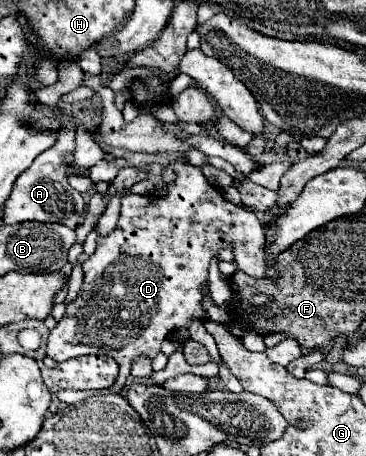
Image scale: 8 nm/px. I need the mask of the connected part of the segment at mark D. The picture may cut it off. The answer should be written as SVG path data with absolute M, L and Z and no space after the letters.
M171 163L177 171L177 181L169 185L169 195L125 195L121 201L119 221L113 233L97 237L95 253L83 263L83 275L101 275L91 283L81 285L79 297L67 305L65 317L49 333L47 355L55 361L67 361L79 355L109 353L119 363L119 377L115 385L101 393L119 393L129 377L131 363L137 357L157 357L161 343L177 329L187 329L193 319L205 319L203 287L207 285L209 263L225 247L233 247L233 261L247 275L261 279L265 275L265 235L257 215L245 207L237 207L223 199L221 191L213 187L199 167L187 163Z

